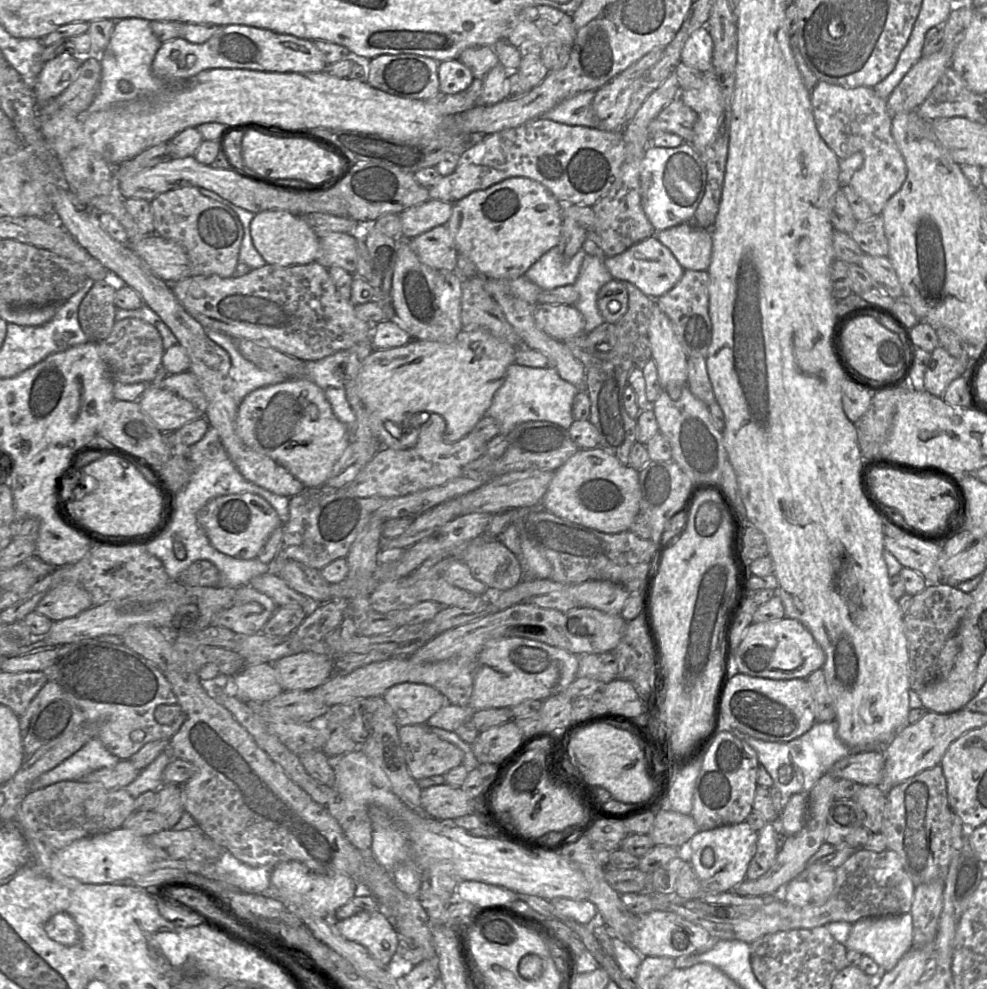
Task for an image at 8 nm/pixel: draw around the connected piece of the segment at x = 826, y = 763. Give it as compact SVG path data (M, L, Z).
M836 721L815 722L810 730L789 742L766 742L753 738L738 729L729 729L733 735L755 751L759 764L767 770L773 780L773 785L781 793L782 810L793 794L808 794L819 778L827 773L837 761L852 754L854 751L883 750L887 745L879 744L864 749L852 749L837 737Z

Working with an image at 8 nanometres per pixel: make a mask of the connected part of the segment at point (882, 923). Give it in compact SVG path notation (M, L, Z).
M909 912L882 917L869 917L853 923L845 947L847 950L856 950L865 956L871 957L884 972L895 967L900 958L911 949L912 941L912 915Z

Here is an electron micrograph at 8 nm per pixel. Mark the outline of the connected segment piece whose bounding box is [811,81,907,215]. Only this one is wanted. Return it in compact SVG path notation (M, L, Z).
M819 81L811 91L811 105L821 138L839 159L846 159L857 152L863 155L863 164L849 184L868 204L872 213L880 215L886 202L901 188L907 174L904 158L891 133L892 118L888 114L887 101L879 97L872 87L845 88Z

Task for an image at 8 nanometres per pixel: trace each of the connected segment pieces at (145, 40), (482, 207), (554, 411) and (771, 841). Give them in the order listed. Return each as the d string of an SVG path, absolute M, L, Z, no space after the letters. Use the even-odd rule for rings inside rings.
M139 18L112 21L115 21L115 26L109 45L100 54L102 71L99 89L87 113L98 112L119 103L148 97L150 94L162 94L173 84L180 83L161 80L152 71L153 60L162 43L153 33L150 21ZM121 80L130 84L129 92L120 90L118 85Z
M512 177L453 203L446 226L458 254L474 263L478 275L515 279L560 242L562 208L563 205L539 182Z
M512 363L508 366L504 381L495 392L486 415L494 418L505 436L518 424L528 421L546 421L568 430L574 421L572 402L582 389L562 379L552 366L536 368Z
M766 823L758 831L756 853L751 859L746 872L746 879L754 880L761 877L773 865L779 851L776 845L777 823Z

